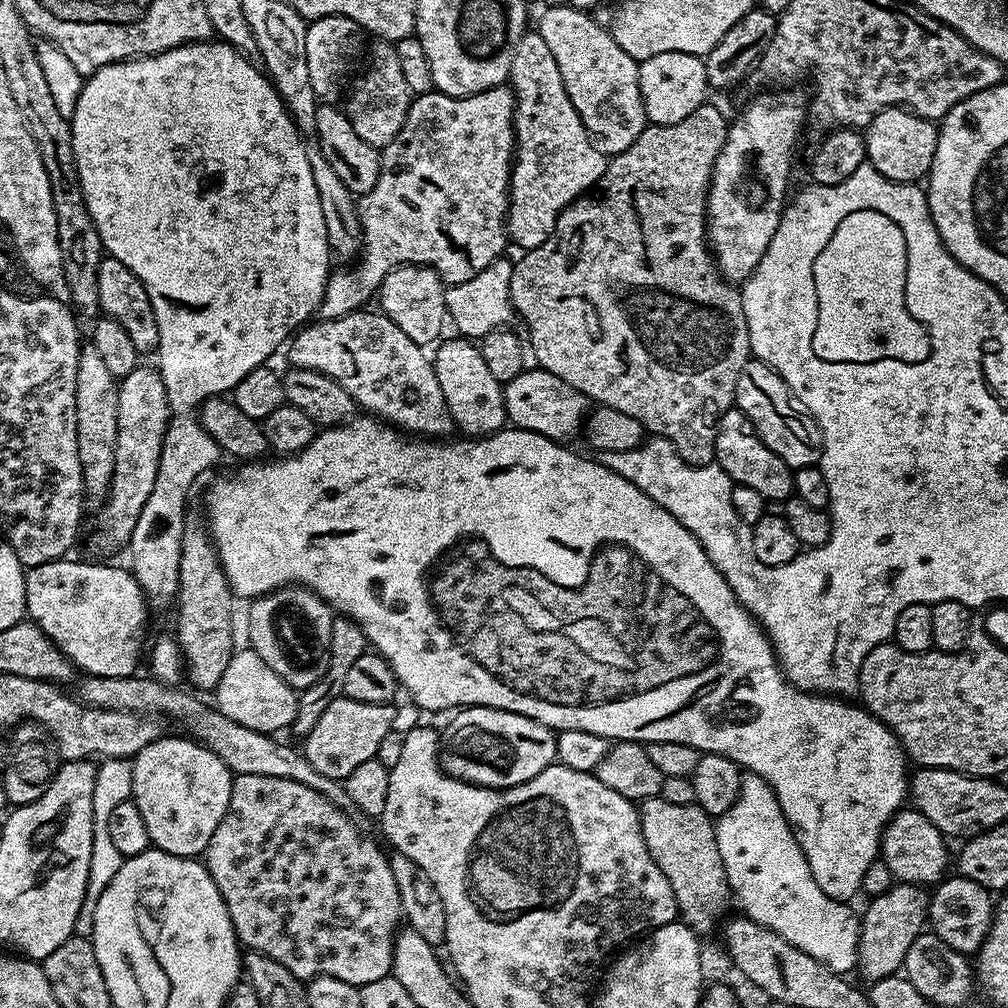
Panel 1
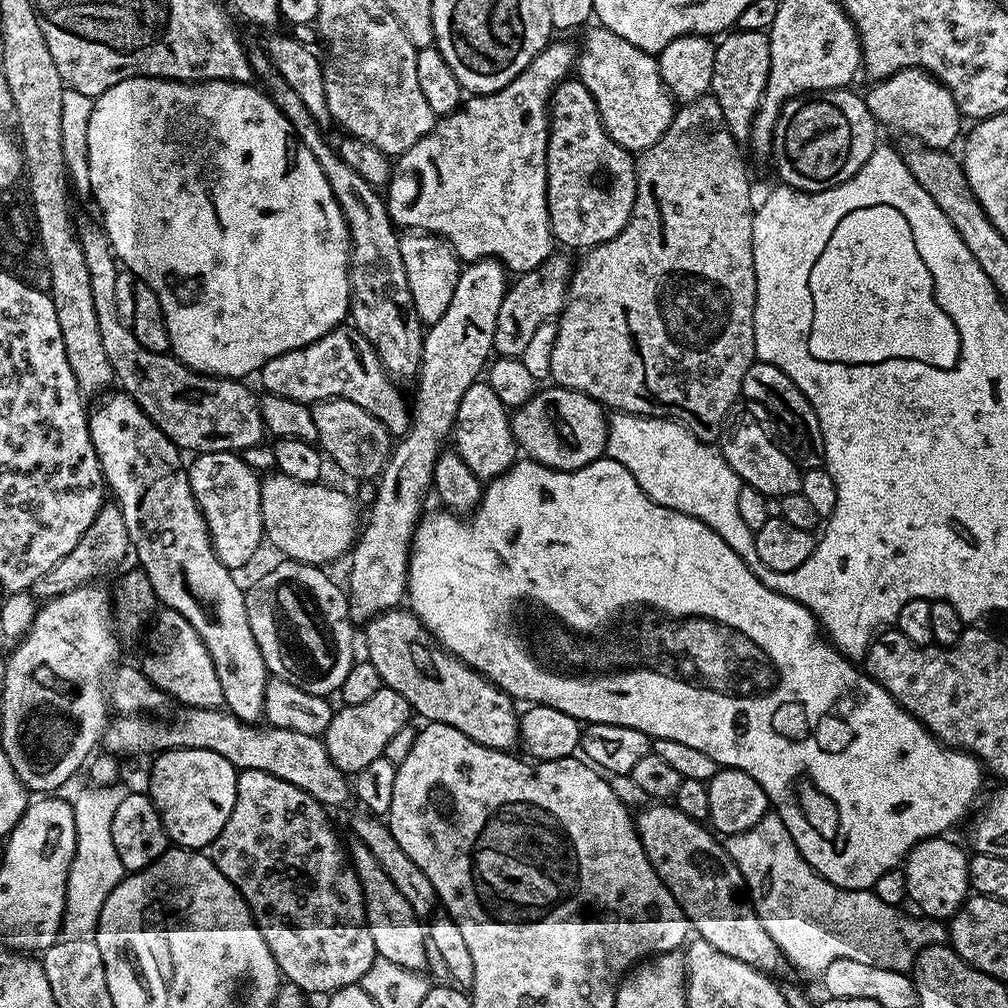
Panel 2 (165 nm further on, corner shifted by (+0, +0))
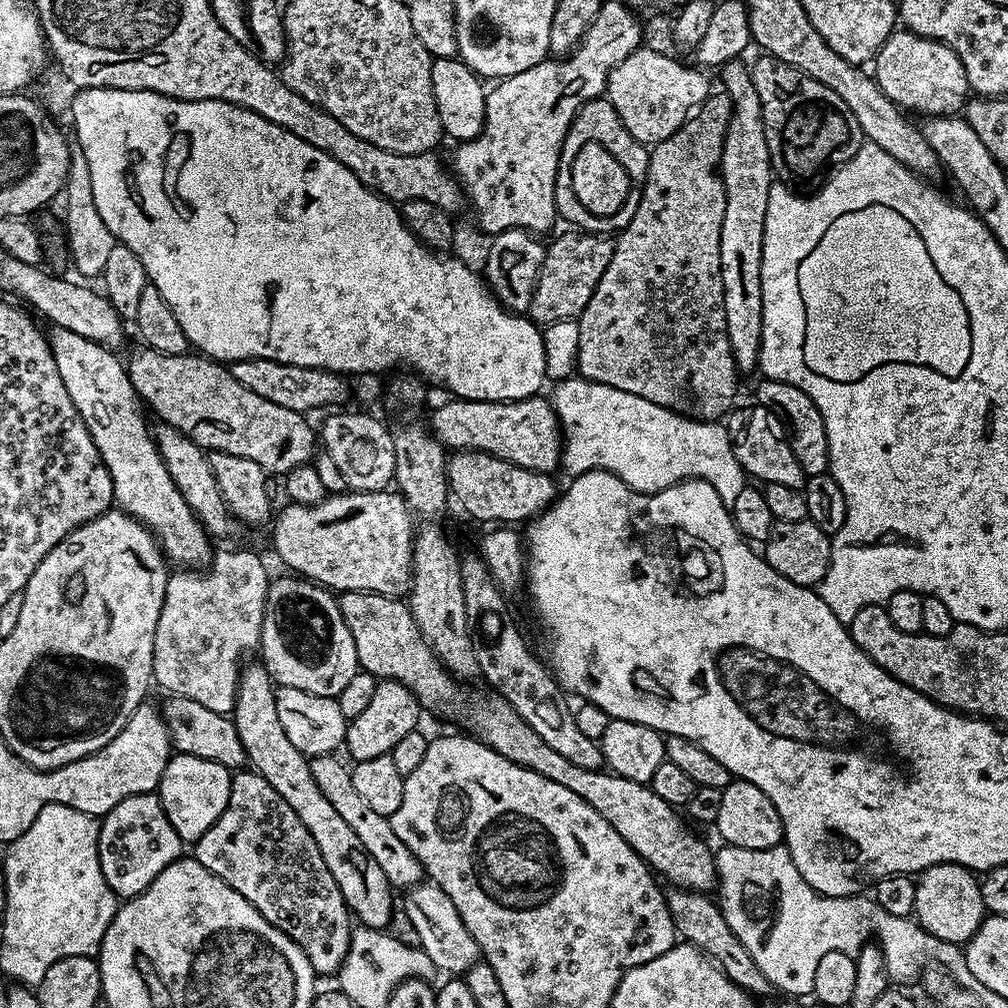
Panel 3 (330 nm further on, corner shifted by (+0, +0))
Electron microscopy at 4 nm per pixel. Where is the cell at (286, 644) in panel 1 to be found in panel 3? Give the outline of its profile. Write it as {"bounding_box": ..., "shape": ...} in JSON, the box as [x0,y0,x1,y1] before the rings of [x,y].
{"bounding_box":[259,574,358,697],"shape":[[[284,574],[288,576],[280,576],[271,581],[268,585],[268,597],[264,603],[264,621],[262,622],[262,634],[260,635],[259,655],[262,657],[264,669],[270,673],[273,681],[281,688],[293,688],[294,690],[306,690],[315,696],[337,697],[340,691],[350,683],[350,678],[354,678],[354,674],[358,670],[358,661],[356,658],[356,643],[350,634],[350,630],[346,626],[346,622],[342,618],[342,610],[340,609],[339,599],[329,589],[307,579],[301,578],[296,574]]]}

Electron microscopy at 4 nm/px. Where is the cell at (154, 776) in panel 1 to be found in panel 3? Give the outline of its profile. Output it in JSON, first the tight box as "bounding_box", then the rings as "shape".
{"bounding_box":[158,755,233,842],"shape":[[[173,755],[160,779],[158,795],[166,810],[166,818],[170,818],[170,826],[178,834],[181,842],[195,842],[218,822],[222,810],[226,810],[230,798],[230,786],[233,773],[223,768],[218,762],[210,762],[206,758]]]}

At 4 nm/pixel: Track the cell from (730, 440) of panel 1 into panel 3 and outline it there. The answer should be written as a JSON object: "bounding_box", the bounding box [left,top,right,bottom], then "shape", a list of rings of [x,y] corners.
{"bounding_box":[726,406,805,489],"shape":[[[752,406],[745,416],[732,414],[727,417],[726,427],[730,434],[732,453],[738,458],[740,465],[744,467],[745,473],[752,476],[761,485],[779,482],[781,486],[803,489],[805,474],[802,466],[798,466],[798,458],[794,458],[794,450],[790,450],[788,435],[784,433],[782,422],[774,418],[770,410],[759,406]]]}

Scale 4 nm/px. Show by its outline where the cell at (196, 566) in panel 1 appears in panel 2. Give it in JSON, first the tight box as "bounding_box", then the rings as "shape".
{"bounding_box":[187,452,265,570],"shape":[[[202,452],[191,457],[187,465],[188,481],[190,490],[196,504],[200,508],[200,513],[204,516],[204,522],[208,527],[208,537],[212,539],[212,549],[222,562],[222,566],[233,570],[239,570],[243,564],[248,564],[256,556],[256,551],[260,548],[260,543],[265,543],[264,523],[262,522],[262,502],[260,501],[260,481],[256,472],[244,461],[243,455],[235,452]]]}

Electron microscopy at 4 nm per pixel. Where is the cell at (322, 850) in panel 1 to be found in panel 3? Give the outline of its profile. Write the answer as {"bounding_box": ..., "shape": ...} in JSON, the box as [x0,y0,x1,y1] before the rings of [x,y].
{"bounding_box":[194,770,354,978],"shape":[[[254,770],[237,771],[232,777],[230,798],[226,810],[222,810],[218,822],[214,822],[214,826],[210,826],[210,830],[206,830],[206,834],[202,834],[202,838],[195,841],[194,848],[196,848],[194,859],[199,864],[206,866],[206,870],[210,870],[210,874],[222,878],[222,882],[226,882],[234,890],[238,890],[238,894],[242,894],[242,898],[246,898],[246,902],[250,902],[255,906],[258,914],[262,914],[262,918],[266,918],[266,922],[270,922],[278,930],[282,930],[282,934],[286,934],[303,950],[310,962],[312,971],[316,973],[317,977],[324,978],[324,976],[330,975],[331,972],[332,975],[339,973],[340,967],[344,965],[344,959],[352,941],[354,917],[342,898],[342,890],[338,890],[338,882],[334,882],[334,874],[330,874],[330,870],[326,870],[326,862],[322,862],[322,850],[318,850],[318,842],[314,842],[310,830],[306,830],[306,826],[302,826],[302,818],[298,818],[298,814],[294,814],[290,802],[286,802],[286,798],[282,798],[282,794],[278,794],[278,790],[274,790],[274,786],[270,786],[270,782],[266,782],[266,778],[262,778]]]}

